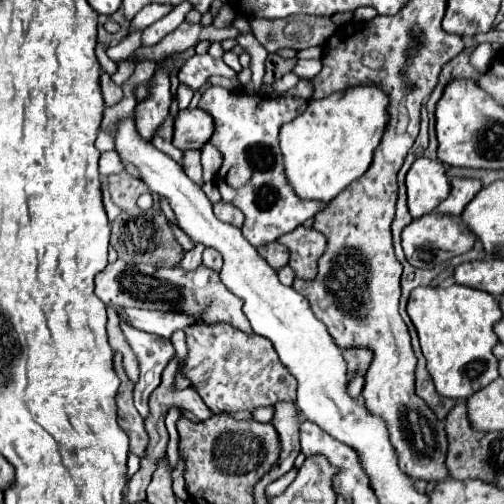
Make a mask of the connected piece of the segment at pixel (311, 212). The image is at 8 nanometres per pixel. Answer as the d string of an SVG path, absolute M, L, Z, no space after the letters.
M208 87L202 93L200 99L200 109L208 111L214 121L216 121L216 131L212 135L212 145L216 145L222 155L224 155L224 163L216 175L216 185L222 193L224 201L230 201L232 205L236 205L242 213L244 213L244 225L242 225L242 235L254 245L260 247L264 243L276 241L280 235L296 229L298 225L302 225L306 219L314 217L316 213L324 211L328 207L328 203L322 201L308 201L308 199L300 199L294 189L290 187L286 173L284 173L284 157L280 153L278 147L278 129L282 123L292 121L294 117L298 117L300 113L304 113L308 101L300 99L300 97L278 97L278 99L268 99L268 97L260 97L260 95L248 95L244 91L236 91L230 93L224 87Z

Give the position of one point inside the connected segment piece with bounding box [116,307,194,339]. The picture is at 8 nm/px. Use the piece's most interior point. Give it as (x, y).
(162, 324)

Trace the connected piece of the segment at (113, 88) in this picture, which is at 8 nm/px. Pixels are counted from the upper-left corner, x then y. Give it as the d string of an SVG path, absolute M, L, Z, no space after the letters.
M102 73L102 77L100 77L100 85L102 85L102 95L104 95L104 101L106 101L106 107L112 107L112 105L116 105L116 103L122 101L122 97L124 97L122 87L114 85L112 79L110 79L110 75Z

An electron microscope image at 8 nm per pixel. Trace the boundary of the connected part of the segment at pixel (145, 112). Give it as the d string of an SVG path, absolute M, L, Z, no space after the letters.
M160 65L156 67L156 73L150 79L150 83L154 85L154 89L150 91L150 97L146 101L138 103L134 109L136 127L144 141L154 139L156 131L160 129L158 125L162 125L168 117L168 109L170 109L170 101L172 101L170 77L166 77L166 73L162 73Z

